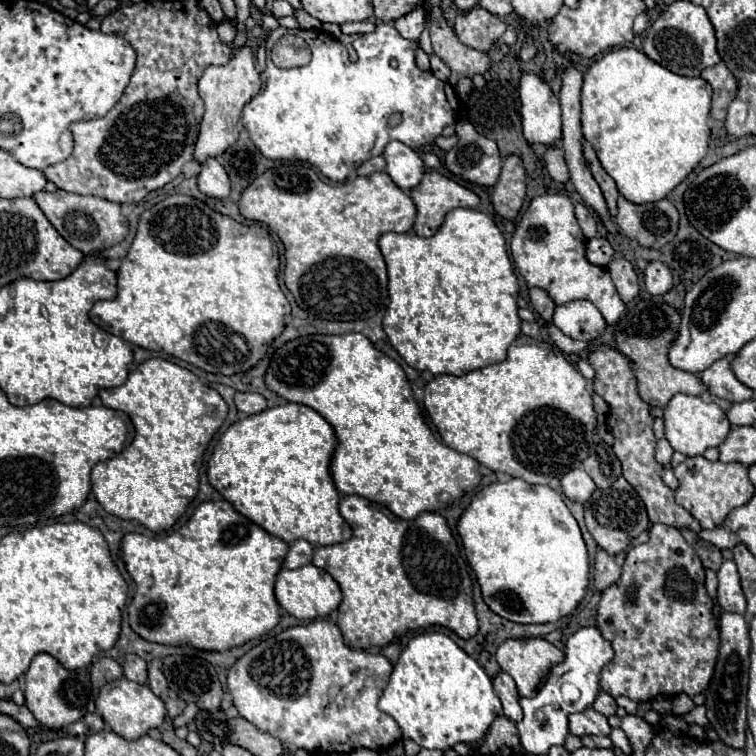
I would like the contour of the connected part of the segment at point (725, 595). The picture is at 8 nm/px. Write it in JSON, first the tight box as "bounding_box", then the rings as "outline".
{"bounding_box":[718,560,746,614],"outline":[[[724,560],[722,568],[718,570],[718,604],[726,612],[736,614],[746,612],[746,598],[740,588],[740,576],[736,564],[732,560]]]}

